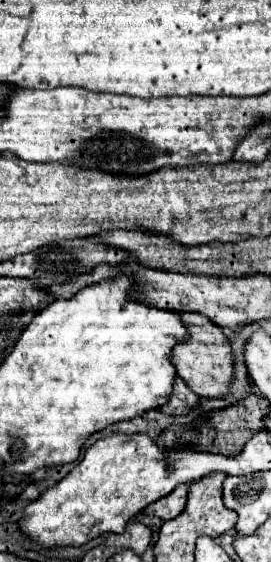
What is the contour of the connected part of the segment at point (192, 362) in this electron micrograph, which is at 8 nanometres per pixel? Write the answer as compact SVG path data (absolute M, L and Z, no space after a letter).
M182 313L182 321L188 327L188 333L194 333L192 339L180 343L172 351L172 361L176 365L178 375L188 383L188 387L200 397L220 399L228 395L228 385L234 381L234 357L230 349L230 339L224 331L214 325L208 317L200 313Z

